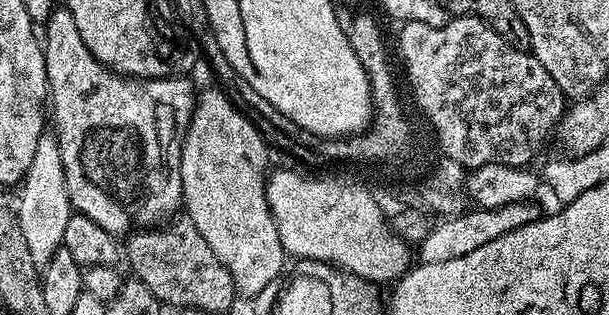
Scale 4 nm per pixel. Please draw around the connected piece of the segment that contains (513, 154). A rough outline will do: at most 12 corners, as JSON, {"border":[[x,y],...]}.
{"border":[[477,16],[397,48],[442,153],[532,165],[567,109]]}

